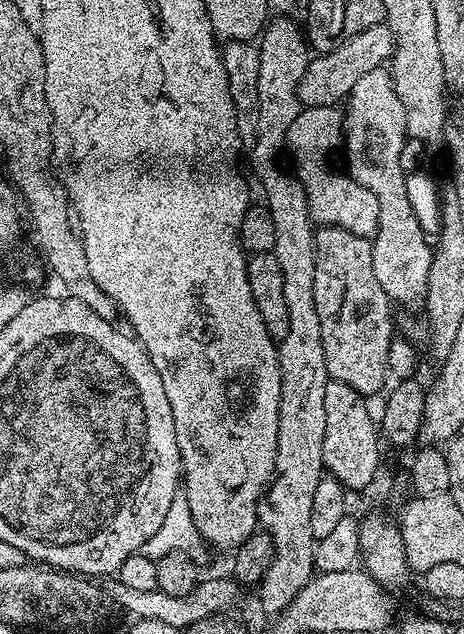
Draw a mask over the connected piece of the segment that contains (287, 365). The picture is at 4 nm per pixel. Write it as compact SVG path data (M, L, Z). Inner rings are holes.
M270 18L266 22L264 31L259 36L259 125L257 126L257 142L252 144L251 151L253 151L253 171L257 174L257 179L261 182L261 187L265 190L265 199L263 199L264 206L268 207L271 217L275 217L275 245L273 246L272 252L275 258L279 261L279 269L283 269L283 298L287 300L287 317L291 317L291 325L287 329L287 337L283 337L279 340L279 346L277 348L277 356L279 357L279 373L281 374L281 396L279 397L279 437L277 438L277 470L274 472L273 482L266 488L265 494L257 504L257 520L258 524L262 527L262 530L269 536L269 539L273 543L273 562L268 566L267 573L261 579L258 584L257 590L259 590L259 601L262 609L269 613L271 617L281 613L281 611L290 604L300 589L303 589L304 585L309 583L312 579L315 568L314 568L314 549L316 547L316 539L311 528L311 514L312 514L312 498L315 497L316 486L319 485L319 481L324 476L324 464L323 464L323 433L327 429L327 413L323 413L323 389L327 385L329 380L329 374L327 373L327 365L325 364L325 354L323 353L323 328L319 326L319 313L315 309L315 253L317 252L315 246L315 224L313 219L309 215L309 202L307 201L307 193L305 187L301 184L301 180L297 178L296 174L284 171L283 168L277 167L277 154L280 151L284 152L287 147L287 140L289 138L289 130L291 125L295 125L295 119L299 117L299 113L303 110L301 102L299 101L299 85L303 81L303 73L309 67L309 60L311 58L310 48L307 46L306 40L303 38L303 31L296 27L289 19L273 19Z

